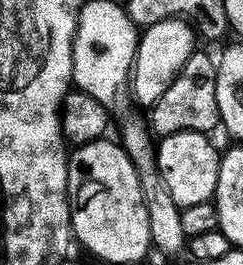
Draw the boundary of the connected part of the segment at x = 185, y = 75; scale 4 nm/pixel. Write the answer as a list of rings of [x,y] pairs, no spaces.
[[[194,51],[180,68],[170,87],[151,106],[152,129],[157,138],[178,131],[198,131],[211,134],[212,128],[221,124],[218,100],[215,95],[217,62],[200,51]]]

